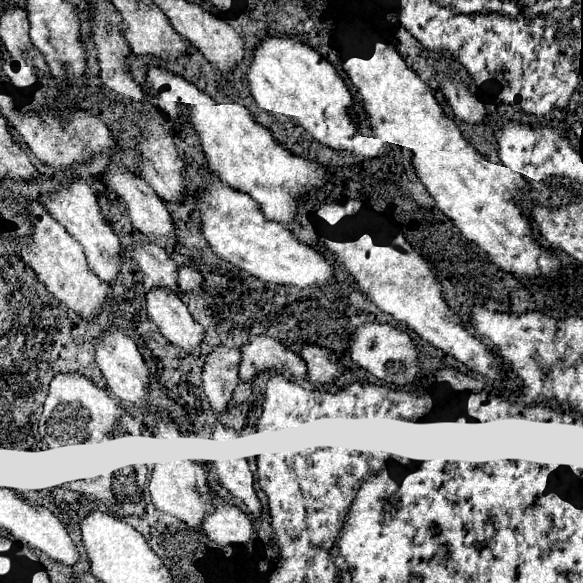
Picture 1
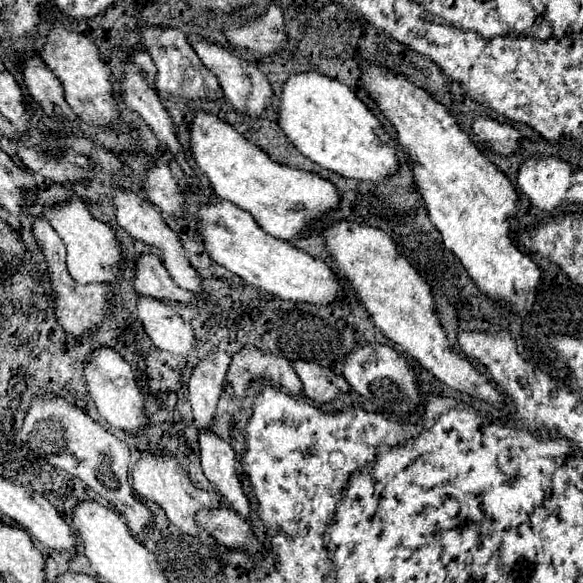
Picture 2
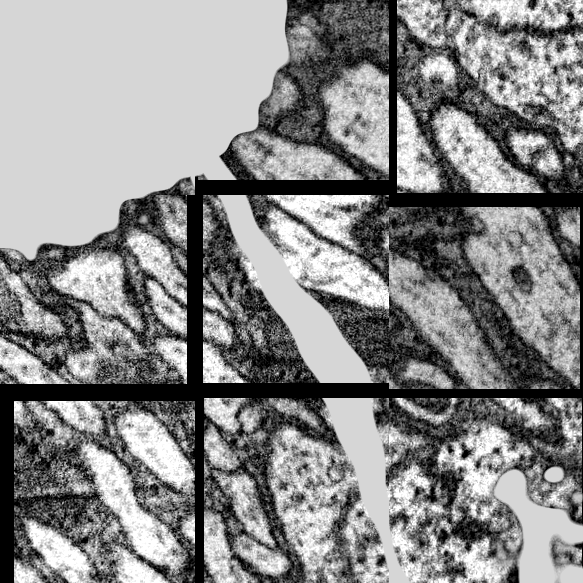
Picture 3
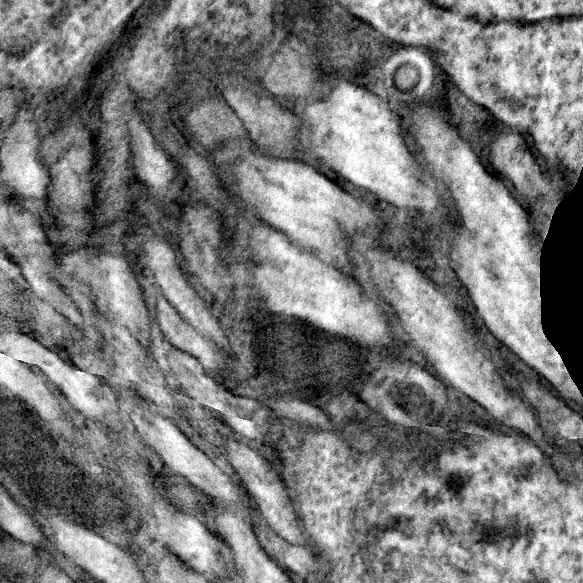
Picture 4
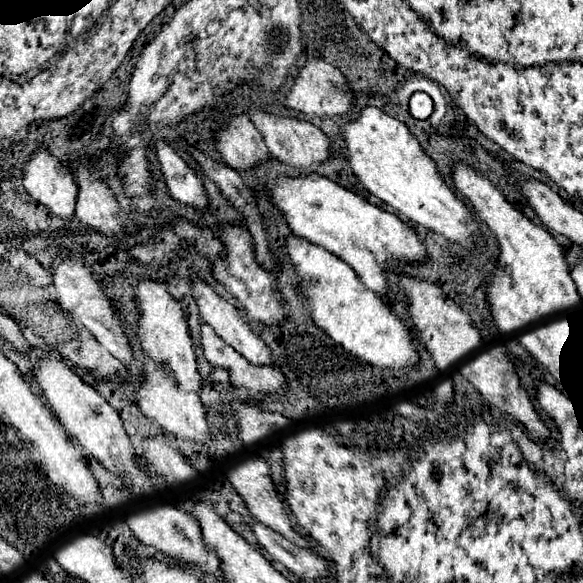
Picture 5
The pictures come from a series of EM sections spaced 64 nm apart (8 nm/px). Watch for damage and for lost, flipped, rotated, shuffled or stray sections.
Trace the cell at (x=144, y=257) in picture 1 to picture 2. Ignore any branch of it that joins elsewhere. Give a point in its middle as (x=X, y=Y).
(x=152, y=278)

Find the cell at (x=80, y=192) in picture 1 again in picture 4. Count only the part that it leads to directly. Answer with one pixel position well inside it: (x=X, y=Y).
(x=121, y=301)

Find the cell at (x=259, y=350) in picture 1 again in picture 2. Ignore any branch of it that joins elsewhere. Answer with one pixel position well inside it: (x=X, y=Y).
(x=248, y=366)

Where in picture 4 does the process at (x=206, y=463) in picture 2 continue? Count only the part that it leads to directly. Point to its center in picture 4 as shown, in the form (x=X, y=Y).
(x=273, y=499)

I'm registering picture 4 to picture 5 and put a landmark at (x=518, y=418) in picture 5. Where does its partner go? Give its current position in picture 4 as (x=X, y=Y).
(x=524, y=431)

